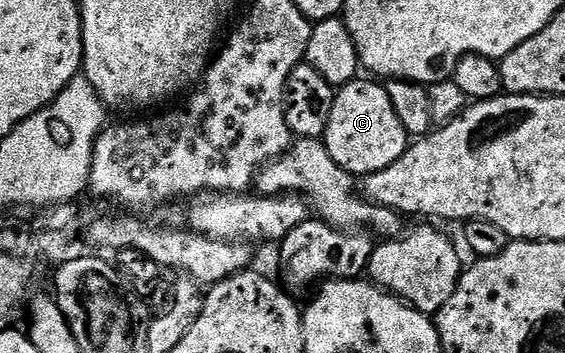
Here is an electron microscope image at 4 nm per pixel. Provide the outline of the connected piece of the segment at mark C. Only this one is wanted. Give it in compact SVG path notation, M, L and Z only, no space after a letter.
M358 77L336 88L331 117L323 136L331 157L354 177L364 177L395 165L411 142L411 136L403 129L403 121L399 121L399 113L395 113L395 105L391 105L391 97L387 97L387 89L369 79Z

